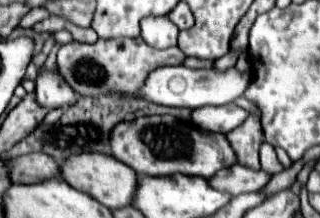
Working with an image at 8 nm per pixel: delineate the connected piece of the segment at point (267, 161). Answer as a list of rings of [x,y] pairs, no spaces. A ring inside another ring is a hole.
[[[265,142],[265,146],[261,146],[261,152],[259,154],[261,154],[261,166],[263,168],[285,168],[279,162],[279,158],[277,158],[277,154],[275,154],[275,150],[273,150],[271,144]]]

